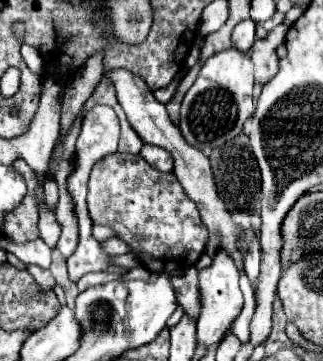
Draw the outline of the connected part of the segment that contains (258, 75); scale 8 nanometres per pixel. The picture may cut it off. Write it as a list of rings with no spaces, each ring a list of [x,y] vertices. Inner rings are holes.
[[[280,24],[278,28],[274,28],[266,40],[256,40],[254,48],[250,50],[252,62],[254,62],[254,82],[258,86],[268,84],[276,72],[278,72],[278,56],[276,56],[276,48],[284,42],[286,36],[286,26]]]

